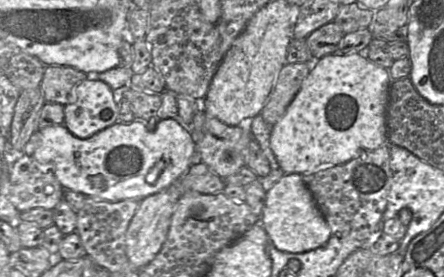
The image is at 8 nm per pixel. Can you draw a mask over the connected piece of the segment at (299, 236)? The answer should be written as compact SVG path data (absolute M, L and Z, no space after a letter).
M298 173L284 174L266 192L261 218L270 242L282 252L302 253L319 248L332 235L302 175Z

